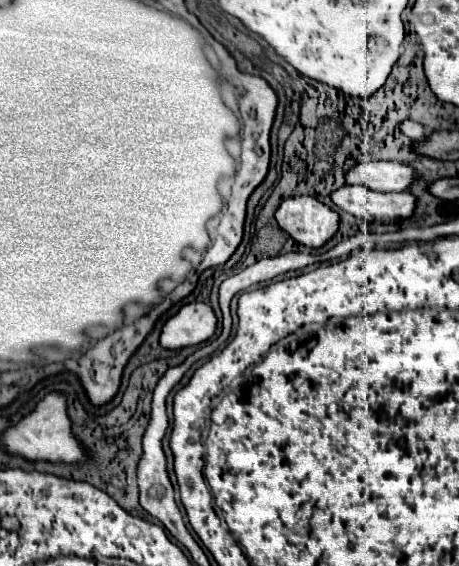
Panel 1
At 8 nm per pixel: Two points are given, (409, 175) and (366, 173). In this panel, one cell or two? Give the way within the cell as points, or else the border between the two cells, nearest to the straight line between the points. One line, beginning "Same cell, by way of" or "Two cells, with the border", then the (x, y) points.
Same cell, by way of (387, 179)

